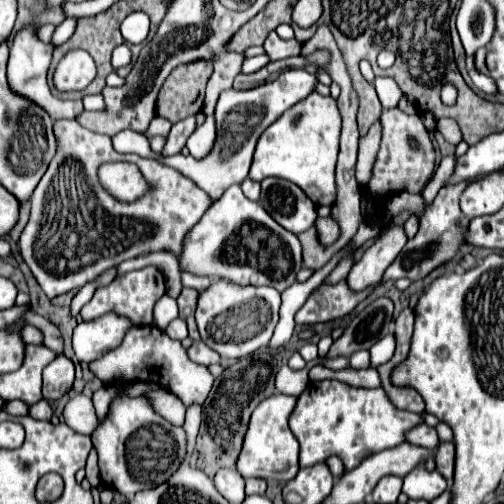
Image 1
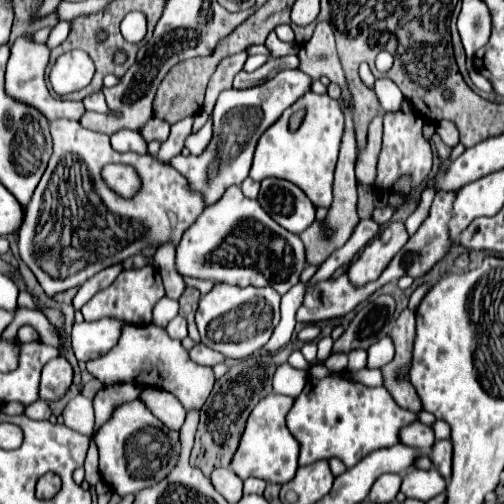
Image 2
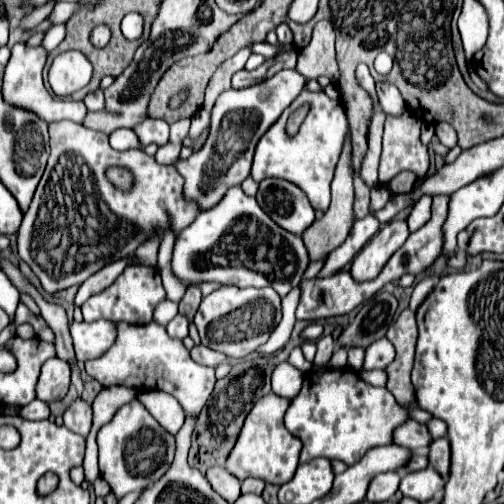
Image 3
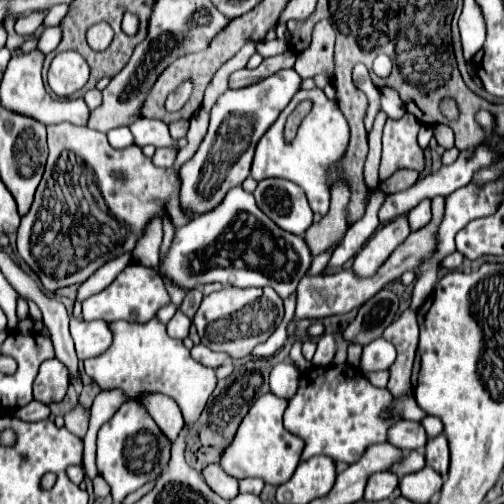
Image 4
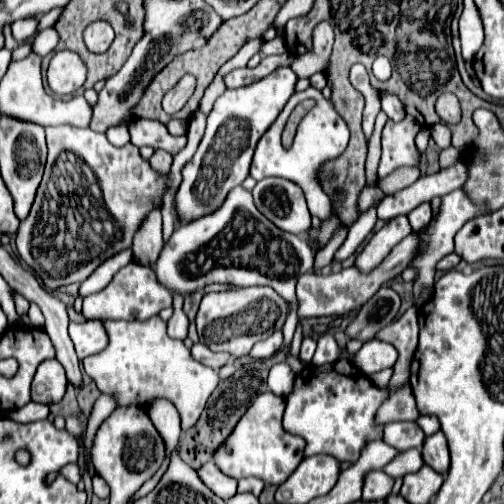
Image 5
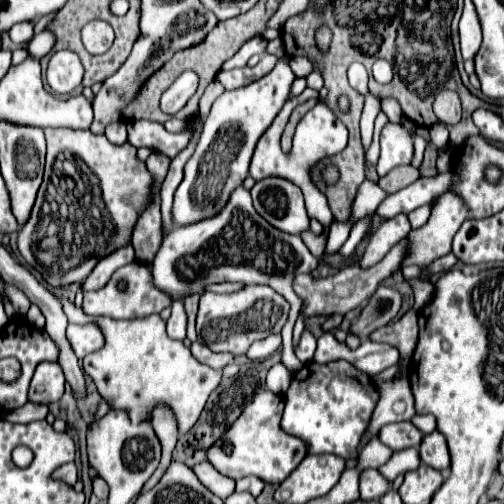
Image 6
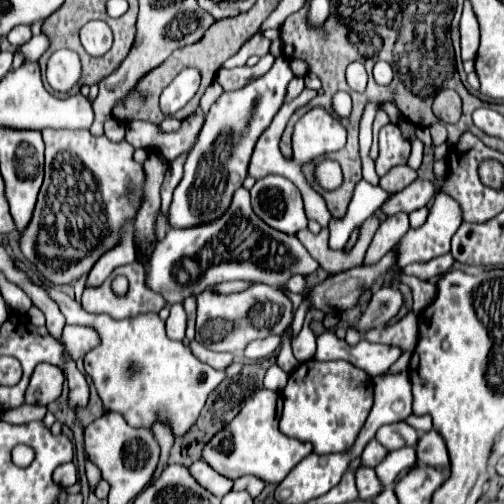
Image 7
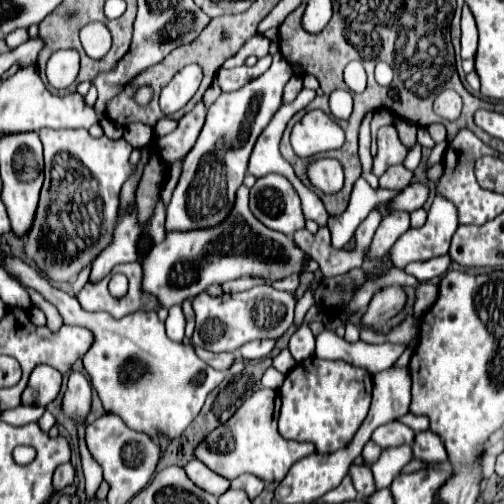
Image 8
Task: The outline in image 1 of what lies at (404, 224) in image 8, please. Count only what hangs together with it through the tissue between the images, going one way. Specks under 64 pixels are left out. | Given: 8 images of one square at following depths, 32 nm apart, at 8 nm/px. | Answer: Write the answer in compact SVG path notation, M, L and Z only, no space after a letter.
M390 224L376 242L364 252L364 256L352 266L346 282L352 292L362 292L368 288L376 288L382 282L386 268L396 260L400 250L406 244L406 234L402 226Z

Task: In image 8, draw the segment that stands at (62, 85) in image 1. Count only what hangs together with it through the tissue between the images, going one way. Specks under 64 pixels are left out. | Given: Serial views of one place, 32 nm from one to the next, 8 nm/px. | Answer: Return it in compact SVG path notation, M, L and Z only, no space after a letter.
M58 50L50 56L46 66L46 76L52 88L66 90L76 82L80 72L80 56L76 50Z

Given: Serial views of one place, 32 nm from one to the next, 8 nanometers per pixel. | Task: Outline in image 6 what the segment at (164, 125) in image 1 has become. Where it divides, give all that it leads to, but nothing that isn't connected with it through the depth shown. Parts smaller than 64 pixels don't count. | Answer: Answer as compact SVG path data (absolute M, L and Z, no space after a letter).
M135 120L127 123L128 142L136 148L148 147L160 150L166 156L174 158L180 150L186 148L190 140L190 128L180 134L170 134L158 122Z

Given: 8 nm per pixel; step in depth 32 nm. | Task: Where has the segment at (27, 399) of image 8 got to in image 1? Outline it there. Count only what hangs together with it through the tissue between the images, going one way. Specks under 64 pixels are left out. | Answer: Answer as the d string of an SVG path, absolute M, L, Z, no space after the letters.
M56 356L56 360L52 360L44 370L44 386L42 386L44 400L62 398L74 384L74 370L76 366L70 358Z

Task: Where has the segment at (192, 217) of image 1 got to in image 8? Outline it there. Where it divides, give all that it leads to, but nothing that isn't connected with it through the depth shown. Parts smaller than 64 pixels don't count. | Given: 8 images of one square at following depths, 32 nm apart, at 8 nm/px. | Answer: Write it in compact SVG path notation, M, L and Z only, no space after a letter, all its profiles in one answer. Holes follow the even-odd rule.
M42 128L38 134L44 144L46 180L40 192L34 224L24 236L24 252L48 280L72 282L112 242L114 228L122 216L136 208L130 204L126 212L120 214L122 184L136 172L136 164L130 162L132 146L124 138L92 138L88 130ZM62 174L64 178L74 178L74 188L68 190L56 186L52 178L62 178Z

